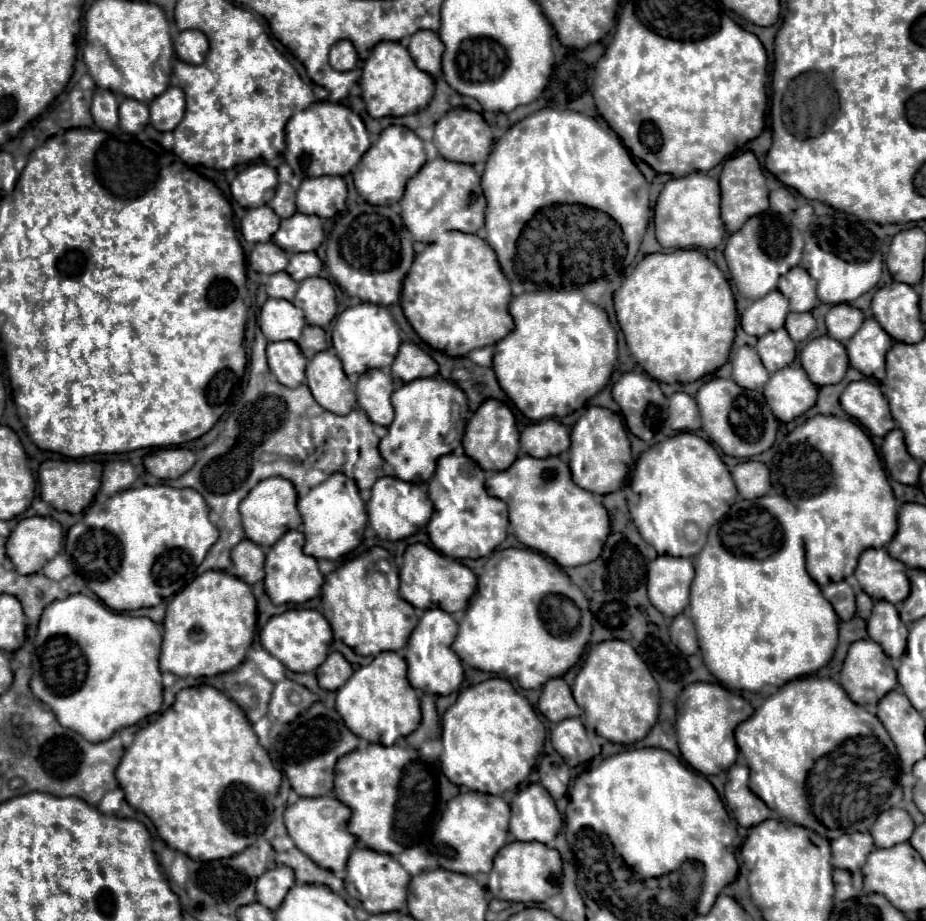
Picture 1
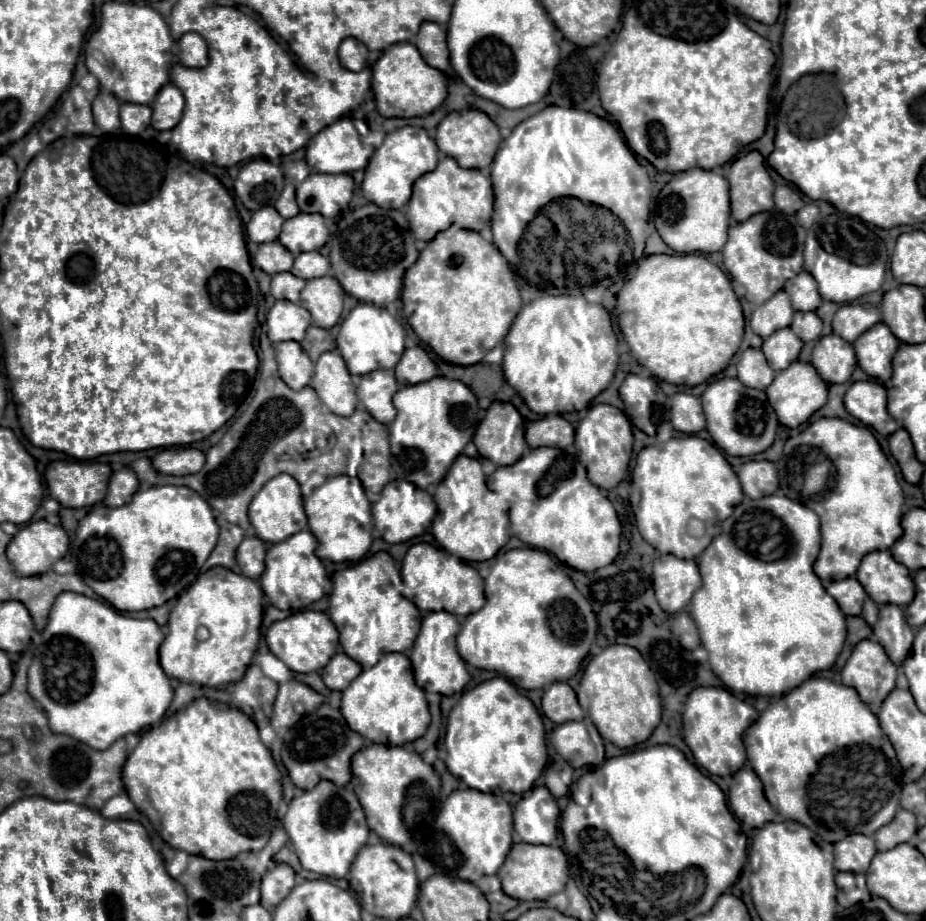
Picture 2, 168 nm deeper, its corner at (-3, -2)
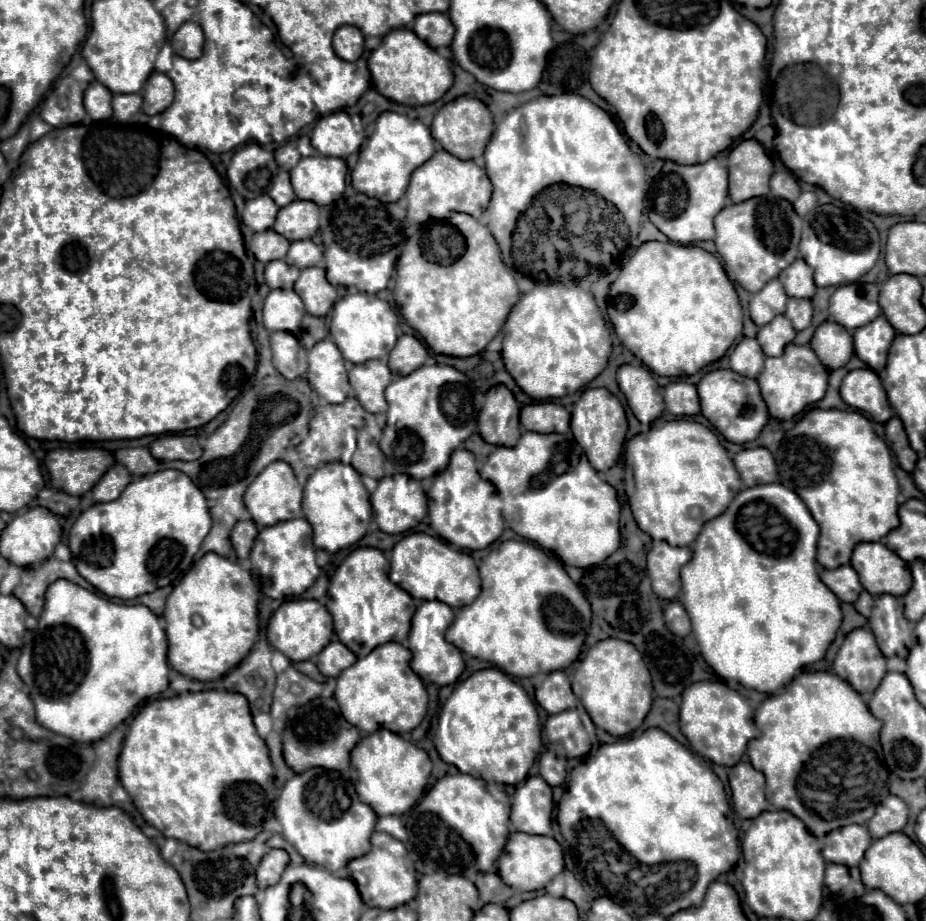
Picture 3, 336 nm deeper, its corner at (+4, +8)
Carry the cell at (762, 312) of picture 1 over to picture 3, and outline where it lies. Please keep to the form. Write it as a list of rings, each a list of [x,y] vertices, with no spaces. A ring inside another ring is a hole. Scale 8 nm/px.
[[[770,280],[760,292],[752,294],[748,310],[750,310],[750,318],[756,326],[764,326],[768,324],[774,316],[782,314],[786,310],[786,292],[784,286],[778,280]]]

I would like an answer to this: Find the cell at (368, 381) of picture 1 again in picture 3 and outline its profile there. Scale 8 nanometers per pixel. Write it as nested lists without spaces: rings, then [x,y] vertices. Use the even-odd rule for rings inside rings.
[[[368,360],[350,370],[350,384],[360,400],[362,408],[368,412],[386,412],[388,402],[384,398],[384,390],[392,380],[388,364],[382,360]]]

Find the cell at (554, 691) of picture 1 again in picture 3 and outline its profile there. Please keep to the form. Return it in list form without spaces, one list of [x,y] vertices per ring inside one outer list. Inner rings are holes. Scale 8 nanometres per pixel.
[[[560,670],[550,672],[544,678],[540,688],[536,688],[536,700],[548,714],[556,714],[556,712],[578,706],[578,700],[570,688],[570,680]]]

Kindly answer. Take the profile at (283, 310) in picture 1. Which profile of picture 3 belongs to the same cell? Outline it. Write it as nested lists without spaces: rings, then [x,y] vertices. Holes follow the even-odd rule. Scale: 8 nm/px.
[[[272,290],[264,300],[264,326],[270,332],[286,330],[296,334],[304,314],[304,302],[294,290]]]

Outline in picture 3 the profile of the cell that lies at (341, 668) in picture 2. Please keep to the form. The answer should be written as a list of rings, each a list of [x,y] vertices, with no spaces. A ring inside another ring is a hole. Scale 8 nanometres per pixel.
[[[330,642],[318,656],[316,666],[324,676],[336,678],[344,668],[352,666],[356,662],[356,656],[342,644],[342,642]]]

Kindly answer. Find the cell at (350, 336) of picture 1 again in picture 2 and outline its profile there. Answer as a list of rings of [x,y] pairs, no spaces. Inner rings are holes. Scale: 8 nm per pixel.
[[[359,304],[349,312],[349,316],[341,324],[337,336],[337,350],[347,362],[351,374],[369,374],[377,368],[391,370],[405,350],[403,342],[405,330],[397,318],[393,318],[385,308],[379,308],[375,304]]]

